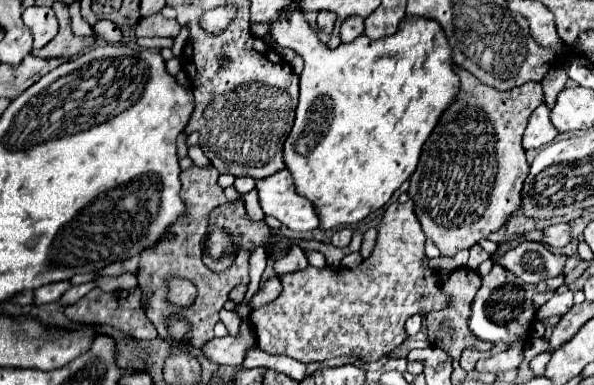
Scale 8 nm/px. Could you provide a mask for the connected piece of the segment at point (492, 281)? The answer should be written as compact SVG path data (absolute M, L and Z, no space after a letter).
M495 263L491 273L483 277L483 285L471 303L469 329L473 331L475 337L493 343L495 351L505 351L517 341L527 343L531 325L535 323L535 315L537 315L537 309L533 307L533 297L537 293L547 293L547 291L551 289L545 283L527 285L517 275L511 275L511 271Z

